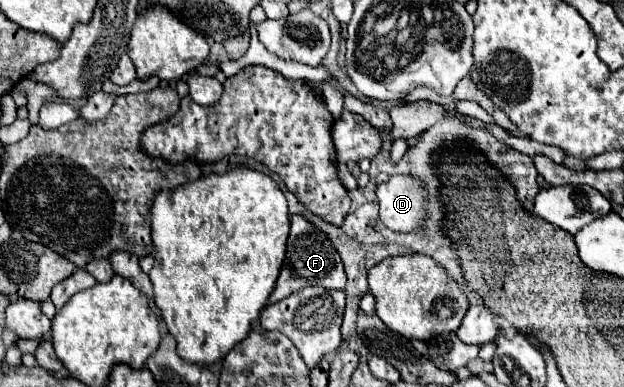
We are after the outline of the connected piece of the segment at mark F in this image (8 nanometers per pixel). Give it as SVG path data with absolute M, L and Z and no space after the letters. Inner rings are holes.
M292 215L292 229L288 237L288 247L286 247L286 259L282 263L276 287L270 295L270 303L278 303L292 295L294 291L308 287L308 285L322 285L326 289L344 289L346 285L346 273L342 259L330 239L322 235L304 215Z

